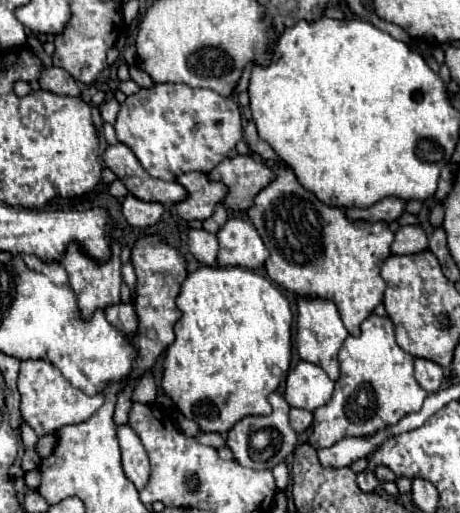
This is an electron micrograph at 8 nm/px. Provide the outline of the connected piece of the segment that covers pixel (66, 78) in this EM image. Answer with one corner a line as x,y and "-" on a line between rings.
44,66
42,74
38,78
38,84
42,90
54,92
54,94
64,94
64,96
78,96
80,94
74,78
58,66

